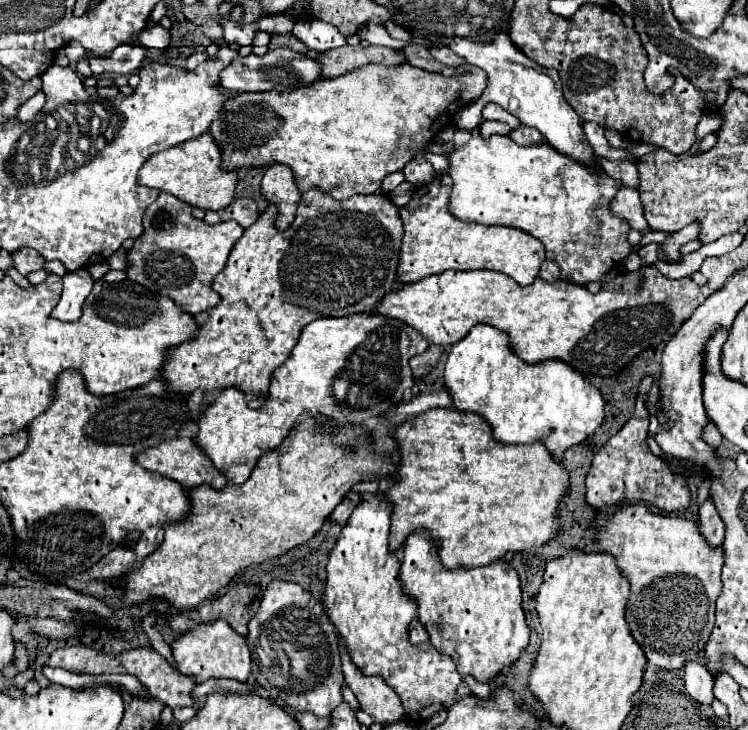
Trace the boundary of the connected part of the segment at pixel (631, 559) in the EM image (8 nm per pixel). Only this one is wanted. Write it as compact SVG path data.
M635 503L635 505L625 505L621 507L613 519L609 519L605 523L605 527L599 527L599 535L597 535L597 543L601 543L601 551L607 551L607 553L613 553L613 557L617 557L619 561L619 569L621 573L625 573L625 577L631 581L631 595L629 595L629 605L627 605L627 621L629 621L629 627L633 629L633 637L637 639L637 643L645 649L645 655L647 655L647 661L661 667L661 669L667 669L667 671L677 671L677 669L683 669L687 661L691 661L705 645L705 641L709 639L709 633L713 629L713 623L715 623L715 601L717 597L721 595L721 567L723 567L723 561L725 561L725 549L723 545L719 547L711 547L707 541L705 541L705 535L699 531L699 523L697 521L691 521L691 519L683 519L683 517L663 517L663 515L657 515L653 513L649 507L645 507L643 503Z

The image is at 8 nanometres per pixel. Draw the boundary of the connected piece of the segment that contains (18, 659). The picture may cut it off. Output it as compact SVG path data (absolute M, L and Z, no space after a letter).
M19 641L17 643L17 651L15 651L15 667L19 669L19 671L27 671L31 665L29 665L29 657L27 657L27 651L25 651L25 645Z

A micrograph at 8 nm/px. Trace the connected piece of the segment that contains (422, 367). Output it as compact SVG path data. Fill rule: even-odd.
M431 345L423 355L417 355L411 359L411 371L413 371L413 377L423 378L427 373L435 367L444 347L439 345Z

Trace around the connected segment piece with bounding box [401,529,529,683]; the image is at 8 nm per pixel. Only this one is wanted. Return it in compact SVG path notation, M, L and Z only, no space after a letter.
M427 529L411 533L403 547L401 581L405 593L417 599L417 617L425 625L433 647L449 655L457 663L461 675L473 675L487 683L505 665L519 659L519 653L529 643L529 627L521 607L519 577L505 561L483 567L443 567L437 543Z

